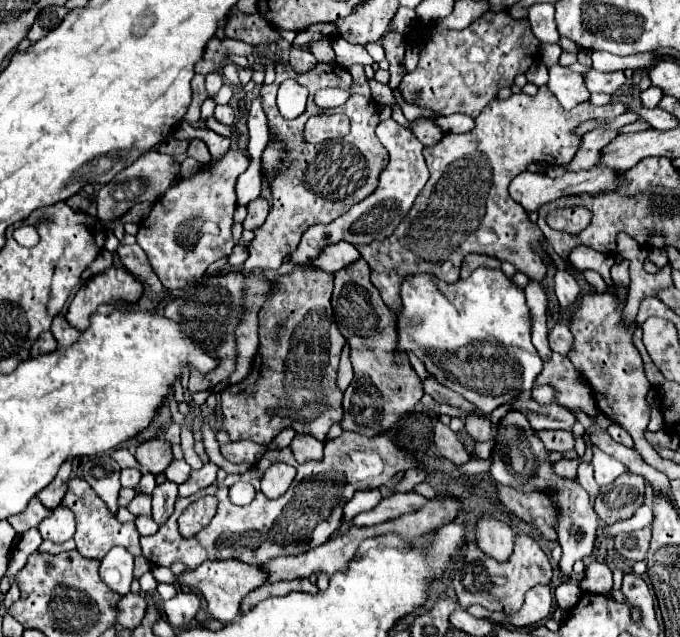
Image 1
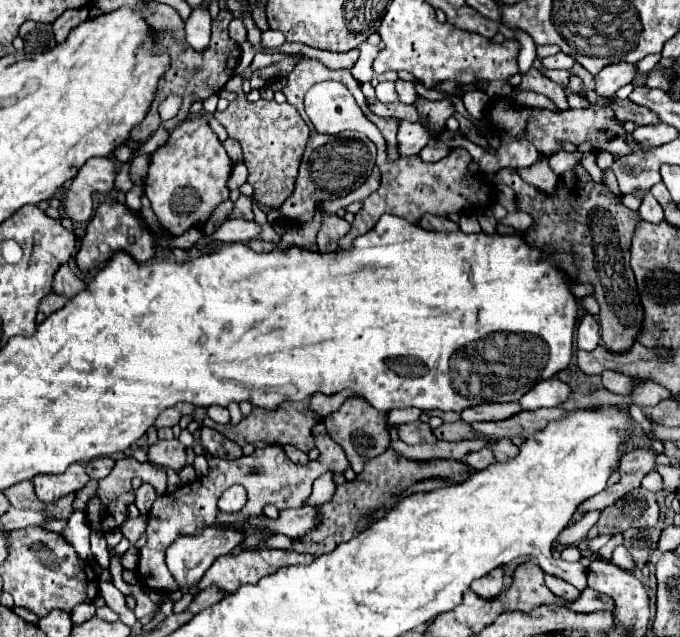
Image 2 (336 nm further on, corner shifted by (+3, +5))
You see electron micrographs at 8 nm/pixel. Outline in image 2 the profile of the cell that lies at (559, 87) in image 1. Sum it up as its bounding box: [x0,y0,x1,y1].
[594,63,634,97]

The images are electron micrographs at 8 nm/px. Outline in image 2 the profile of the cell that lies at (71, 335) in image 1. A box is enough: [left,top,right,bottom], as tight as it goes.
[54,265,86,299]

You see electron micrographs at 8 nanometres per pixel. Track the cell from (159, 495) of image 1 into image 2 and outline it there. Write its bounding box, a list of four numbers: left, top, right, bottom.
[136,483,158,515]

